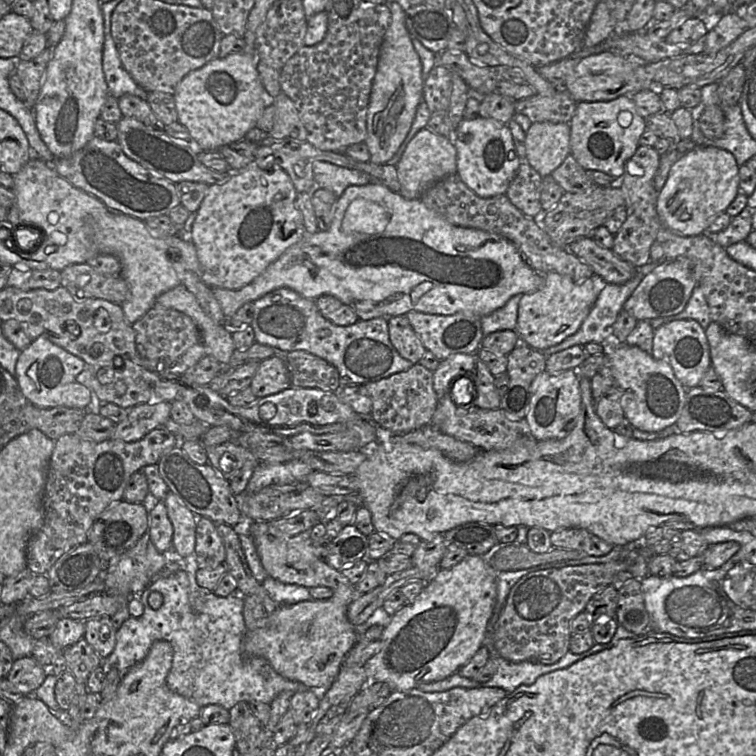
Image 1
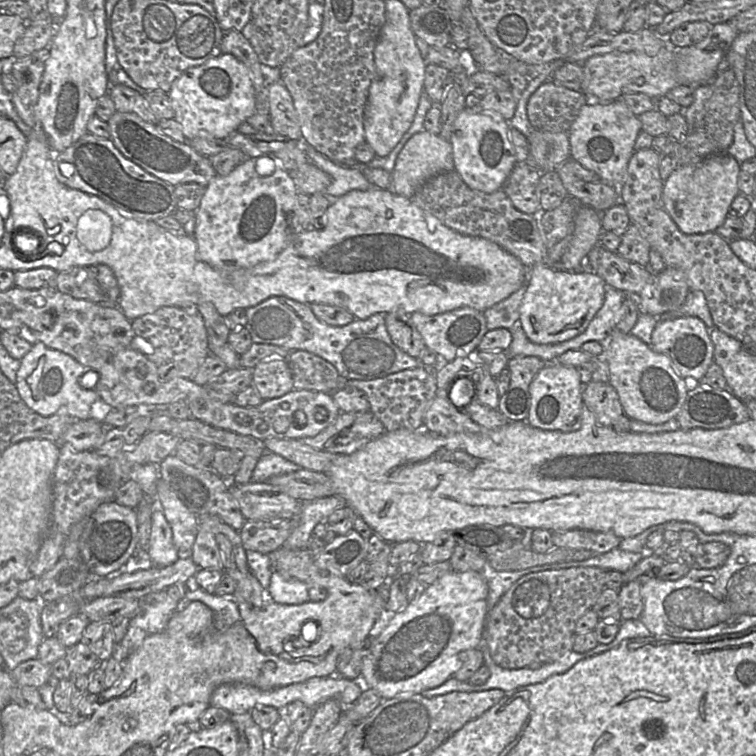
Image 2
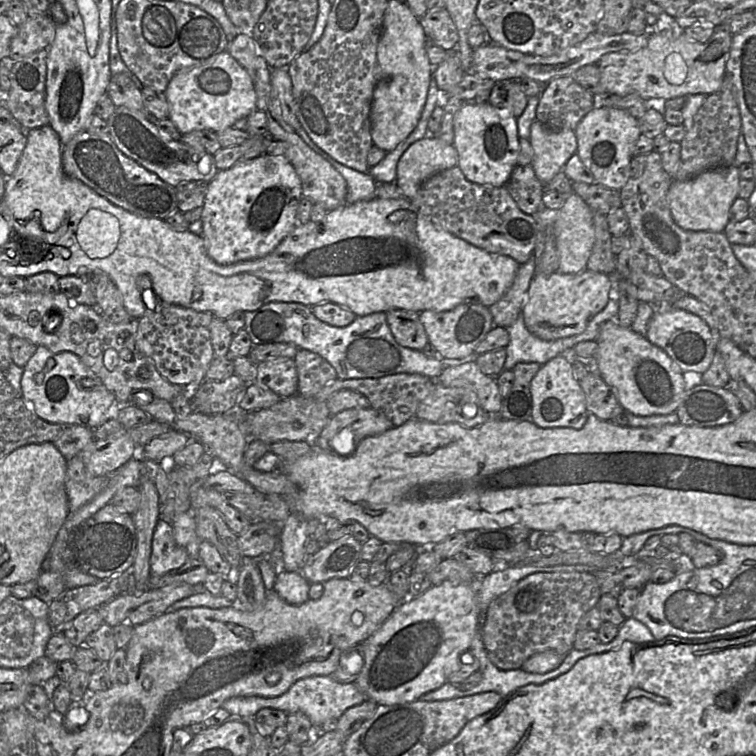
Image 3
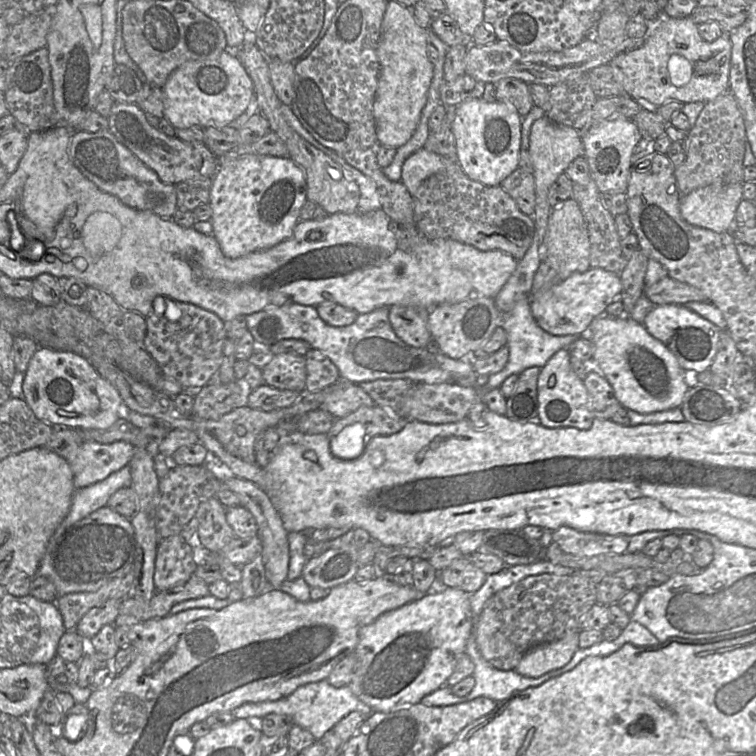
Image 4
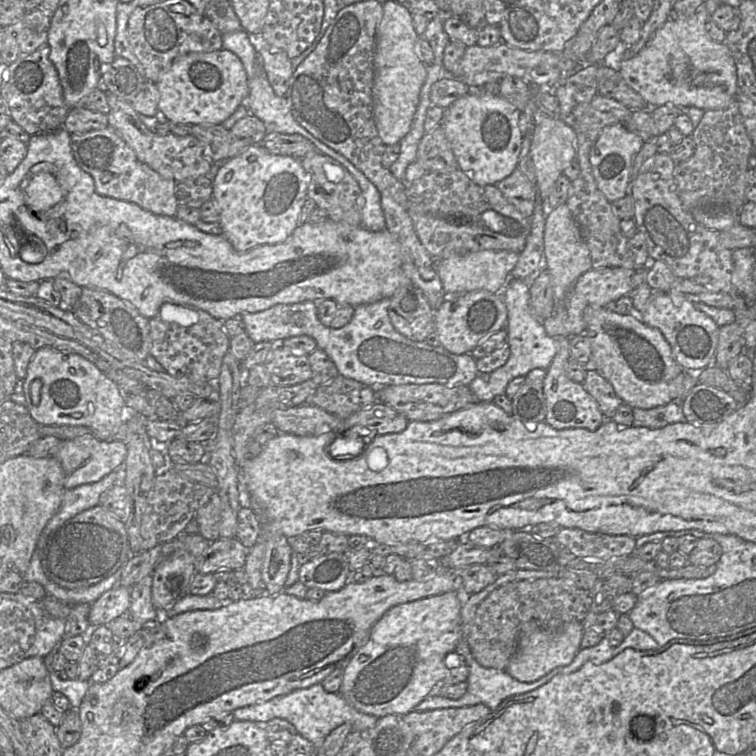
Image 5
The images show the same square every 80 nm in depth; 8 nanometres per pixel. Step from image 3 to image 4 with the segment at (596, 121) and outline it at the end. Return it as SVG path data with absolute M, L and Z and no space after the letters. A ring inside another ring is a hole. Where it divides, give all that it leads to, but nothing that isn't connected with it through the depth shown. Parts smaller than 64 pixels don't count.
M625 117L596 121L584 134L581 134L583 156L591 169L592 180L600 192L625 193L629 179L631 156L641 138L634 121Z

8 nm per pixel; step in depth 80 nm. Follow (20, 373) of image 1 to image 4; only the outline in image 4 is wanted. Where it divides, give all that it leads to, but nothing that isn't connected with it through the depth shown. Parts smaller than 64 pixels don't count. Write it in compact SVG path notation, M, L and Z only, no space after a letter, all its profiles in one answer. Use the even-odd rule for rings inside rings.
M39 347L30 359L22 389L24 400L38 419L71 428L107 429L119 418L118 408L123 402L118 390L85 358L46 347Z

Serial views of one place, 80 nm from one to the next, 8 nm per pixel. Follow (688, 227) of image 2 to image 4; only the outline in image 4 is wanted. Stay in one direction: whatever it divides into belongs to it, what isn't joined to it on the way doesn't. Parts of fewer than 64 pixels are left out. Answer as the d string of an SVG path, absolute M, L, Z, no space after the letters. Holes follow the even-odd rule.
M741 183L711 184L711 185L705 186L705 187L693 190L689 194L687 194L685 196L682 196L681 199L680 199L679 207L680 207L681 216L683 217L683 219L686 222L688 222L689 224L691 224L693 226L709 229L709 230L712 230L712 231L717 232L717 233L729 232L734 227L734 225L740 225L740 224L735 224L735 214L736 214L736 210L737 210L737 207L738 207L739 203L743 200L743 188L742 188L742 185L743 184L741 184Z

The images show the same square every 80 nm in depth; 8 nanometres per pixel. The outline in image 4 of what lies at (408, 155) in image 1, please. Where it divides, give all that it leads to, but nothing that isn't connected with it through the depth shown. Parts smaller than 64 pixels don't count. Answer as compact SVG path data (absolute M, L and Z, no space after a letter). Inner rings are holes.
M420 148L404 161L400 181L413 196L424 180L455 162L456 159L447 159Z

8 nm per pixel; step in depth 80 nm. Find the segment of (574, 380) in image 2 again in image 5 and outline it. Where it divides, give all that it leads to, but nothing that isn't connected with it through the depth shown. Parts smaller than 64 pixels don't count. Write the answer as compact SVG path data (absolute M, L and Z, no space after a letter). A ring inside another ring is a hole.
M558 337L558 350L546 371L543 383L543 394L546 403L545 422L554 429L585 428L596 431L606 420L597 402L584 389L582 383L569 379L566 365L570 359L569 337Z

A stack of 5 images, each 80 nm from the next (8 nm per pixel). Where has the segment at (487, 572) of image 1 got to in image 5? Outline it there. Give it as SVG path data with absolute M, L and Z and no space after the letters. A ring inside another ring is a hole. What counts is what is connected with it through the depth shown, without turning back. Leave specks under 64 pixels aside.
M450 591L390 608L373 625L367 642L344 665L339 693L358 711L377 718L414 710L449 674L445 658L461 638L462 605L463 596Z

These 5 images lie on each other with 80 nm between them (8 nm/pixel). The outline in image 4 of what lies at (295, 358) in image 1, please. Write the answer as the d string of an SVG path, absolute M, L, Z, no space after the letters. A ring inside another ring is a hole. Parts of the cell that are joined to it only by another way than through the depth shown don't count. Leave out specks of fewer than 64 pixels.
M310 349L305 355L307 393L315 393L330 387L340 378L340 373L332 361L317 349Z

